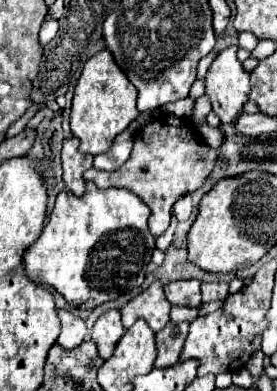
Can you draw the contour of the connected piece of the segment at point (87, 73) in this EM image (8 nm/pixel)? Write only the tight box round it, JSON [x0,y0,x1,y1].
[71,50,139,154]

